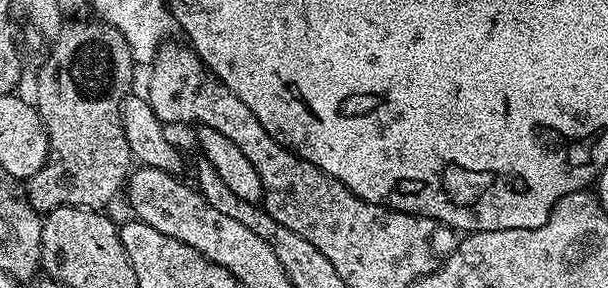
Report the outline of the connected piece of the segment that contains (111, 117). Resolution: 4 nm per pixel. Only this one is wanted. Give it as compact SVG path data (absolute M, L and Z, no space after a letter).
M92 21L93 23L69 23L66 22L59 34L52 40L53 52L45 59L45 64L41 67L41 72L37 75L37 99L35 98L35 106L41 115L41 120L45 126L45 132L49 138L49 152L45 158L45 163L39 169L39 173L35 173L30 177L23 187L24 198L29 200L32 207L39 213L48 213L59 209L60 207L85 207L89 211L101 211L112 201L117 195L117 190L126 186L127 180L131 174L131 168L134 166L135 160L131 149L127 145L127 137L123 133L123 125L121 124L121 106L126 95L130 94L133 83L133 70L135 64L131 57L131 49L127 49L127 41L123 41L123 33L119 33L119 29L115 29L107 23L100 21Z

